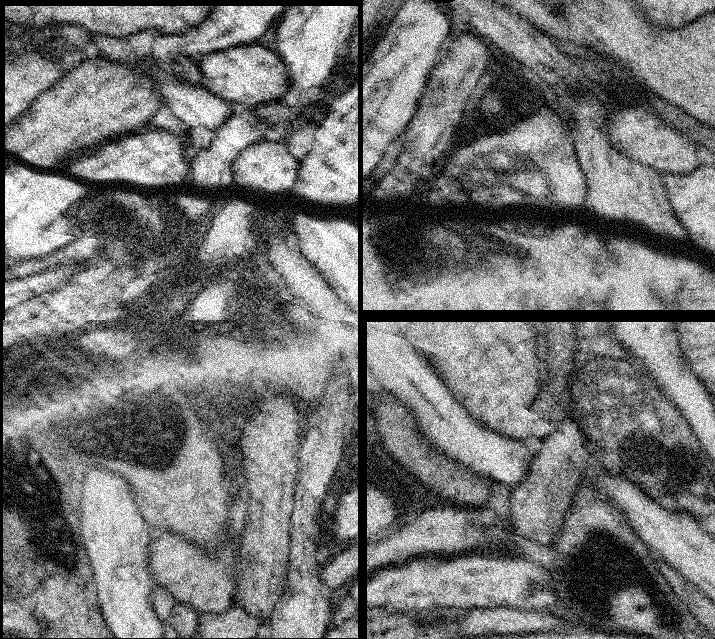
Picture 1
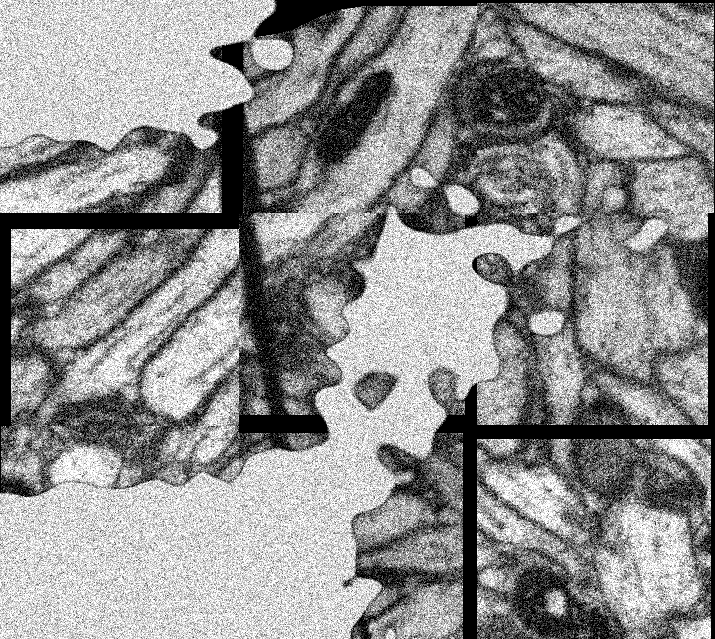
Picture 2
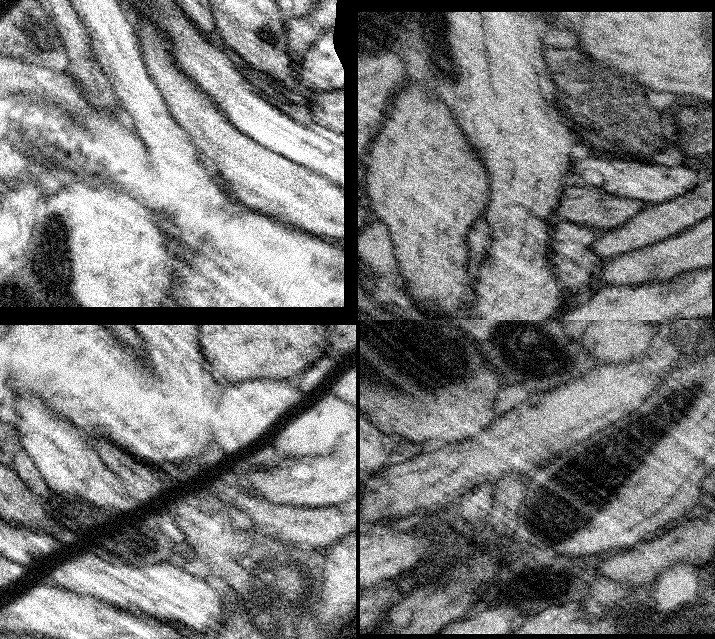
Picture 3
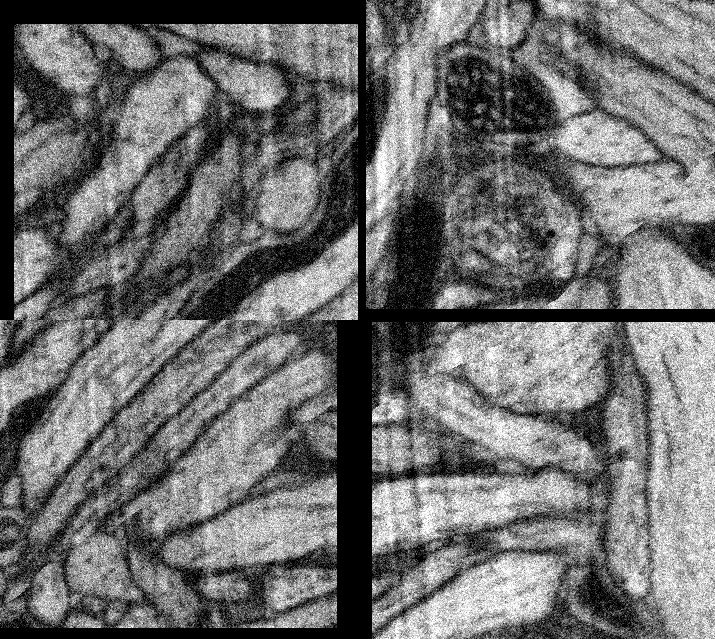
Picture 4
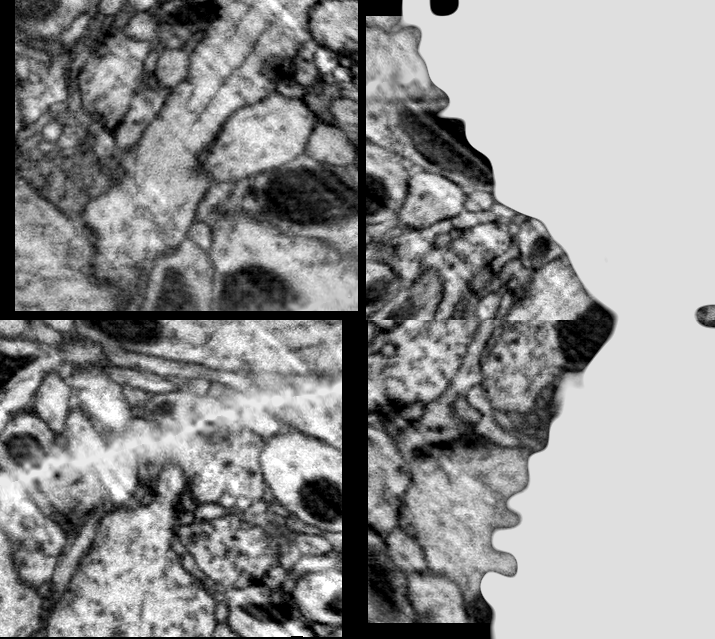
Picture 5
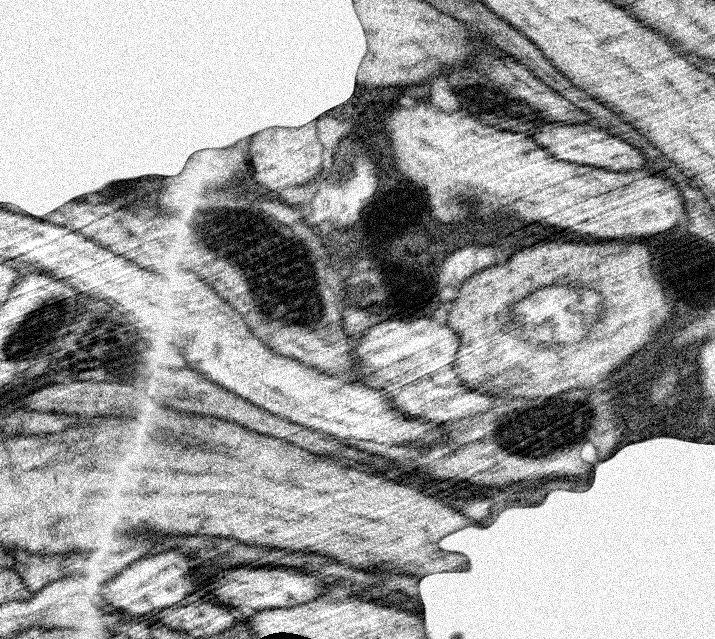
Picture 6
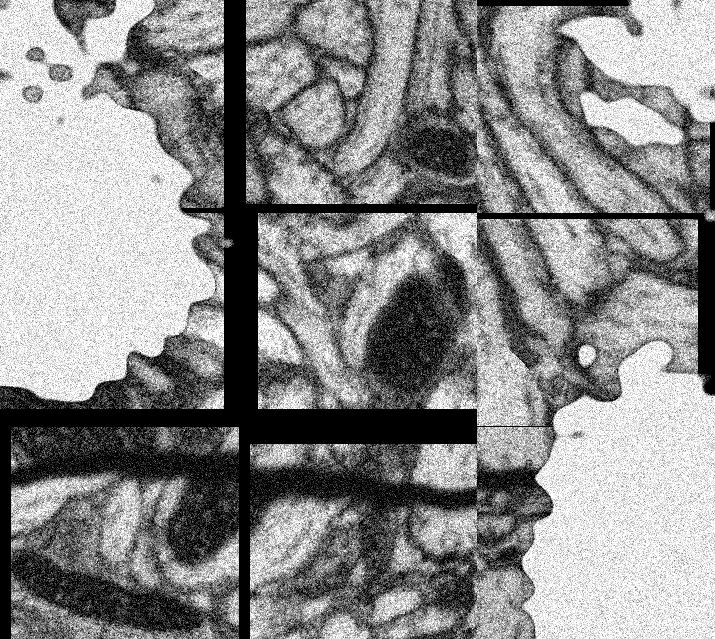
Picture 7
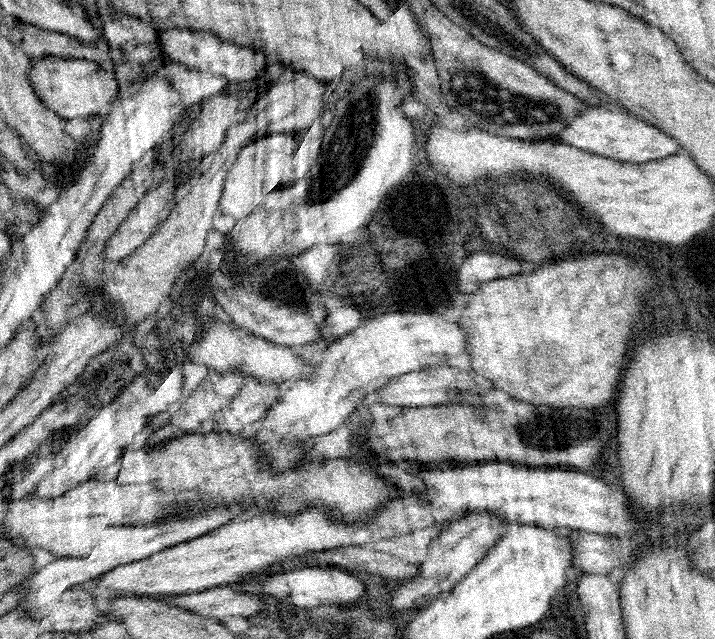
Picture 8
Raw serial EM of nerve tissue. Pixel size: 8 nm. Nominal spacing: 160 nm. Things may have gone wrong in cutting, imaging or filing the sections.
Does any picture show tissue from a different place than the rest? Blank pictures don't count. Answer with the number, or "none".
5

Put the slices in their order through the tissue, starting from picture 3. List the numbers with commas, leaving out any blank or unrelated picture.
3, 7, 1, 2, 4, 8, 6

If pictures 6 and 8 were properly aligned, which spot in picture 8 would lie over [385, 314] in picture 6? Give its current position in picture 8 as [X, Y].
[399, 307]

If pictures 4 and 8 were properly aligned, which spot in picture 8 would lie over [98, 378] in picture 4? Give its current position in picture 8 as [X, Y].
[116, 417]

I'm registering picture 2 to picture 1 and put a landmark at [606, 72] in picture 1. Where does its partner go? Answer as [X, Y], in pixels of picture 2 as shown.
[624, 66]

